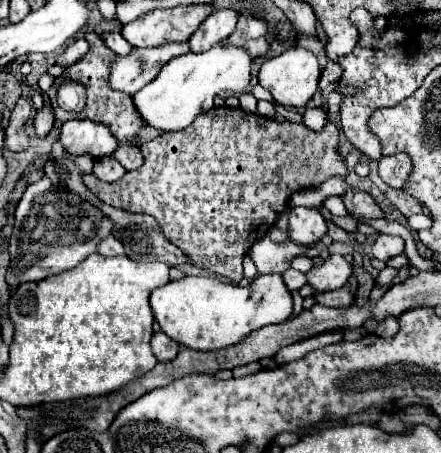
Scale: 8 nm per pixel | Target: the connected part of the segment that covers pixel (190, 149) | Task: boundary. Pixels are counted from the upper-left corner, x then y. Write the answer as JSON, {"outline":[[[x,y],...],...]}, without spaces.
{"outline":[[[228,106],[202,112],[188,128],[166,132],[142,144],[142,156],[144,164],[138,170],[126,172],[118,182],[102,182],[94,174],[88,174],[84,176],[84,184],[114,208],[152,216],[160,224],[162,234],[188,256],[192,266],[210,270],[232,282],[242,280],[244,254],[256,240],[266,236],[296,190],[316,188],[330,176],[346,178],[348,174],[338,154],[338,128],[334,122],[328,120],[320,132],[314,132],[304,124],[278,122]]]}

